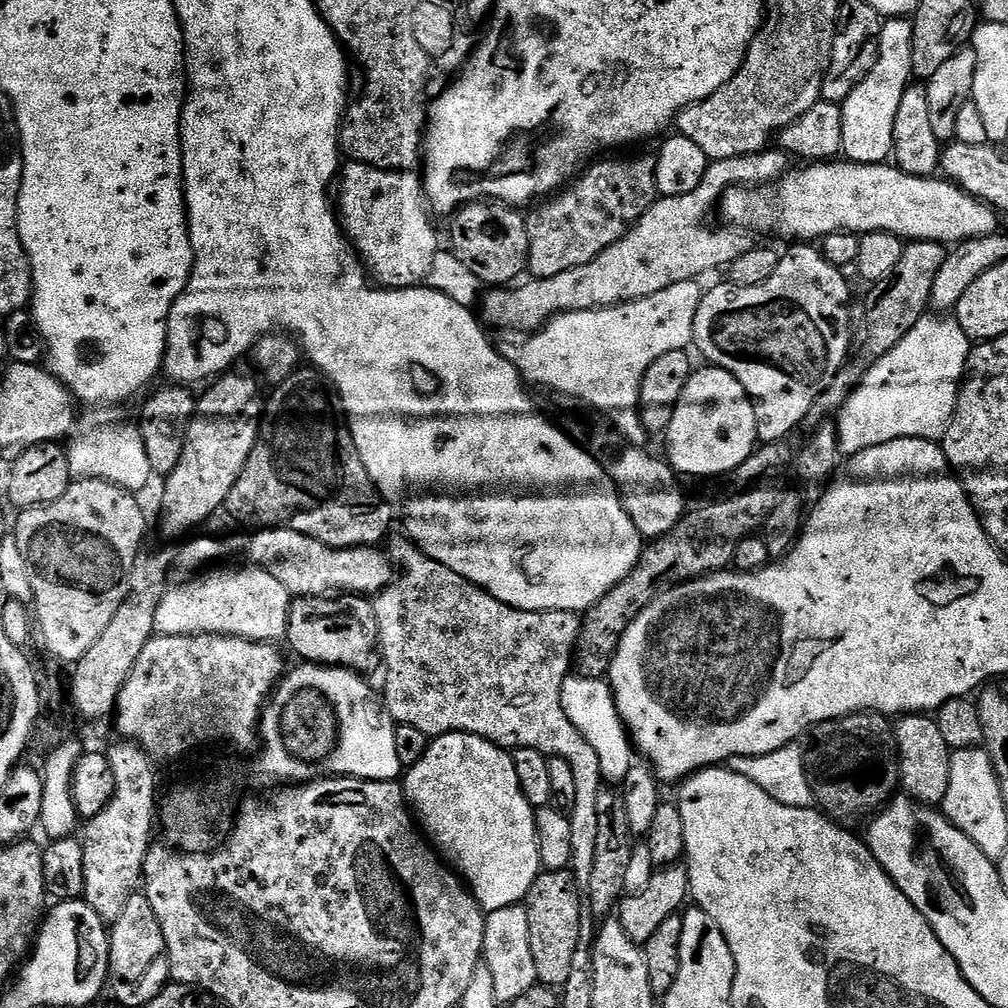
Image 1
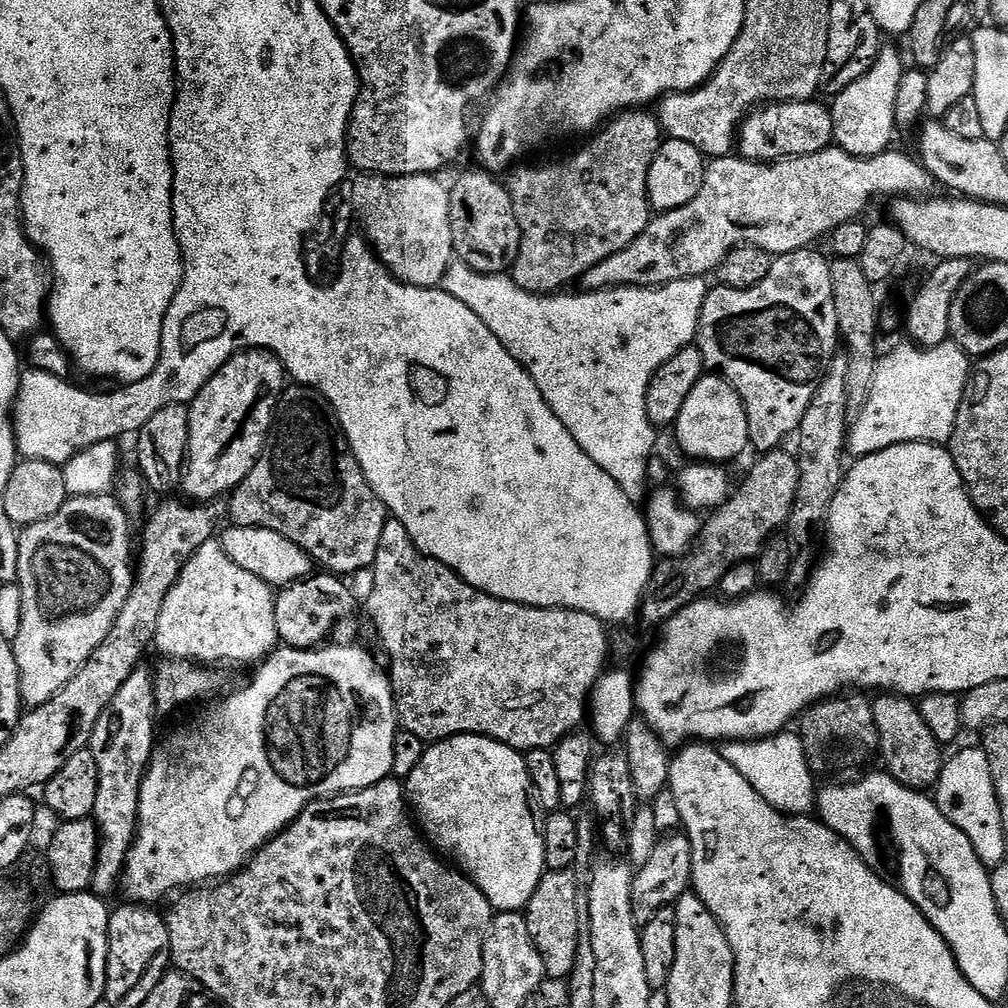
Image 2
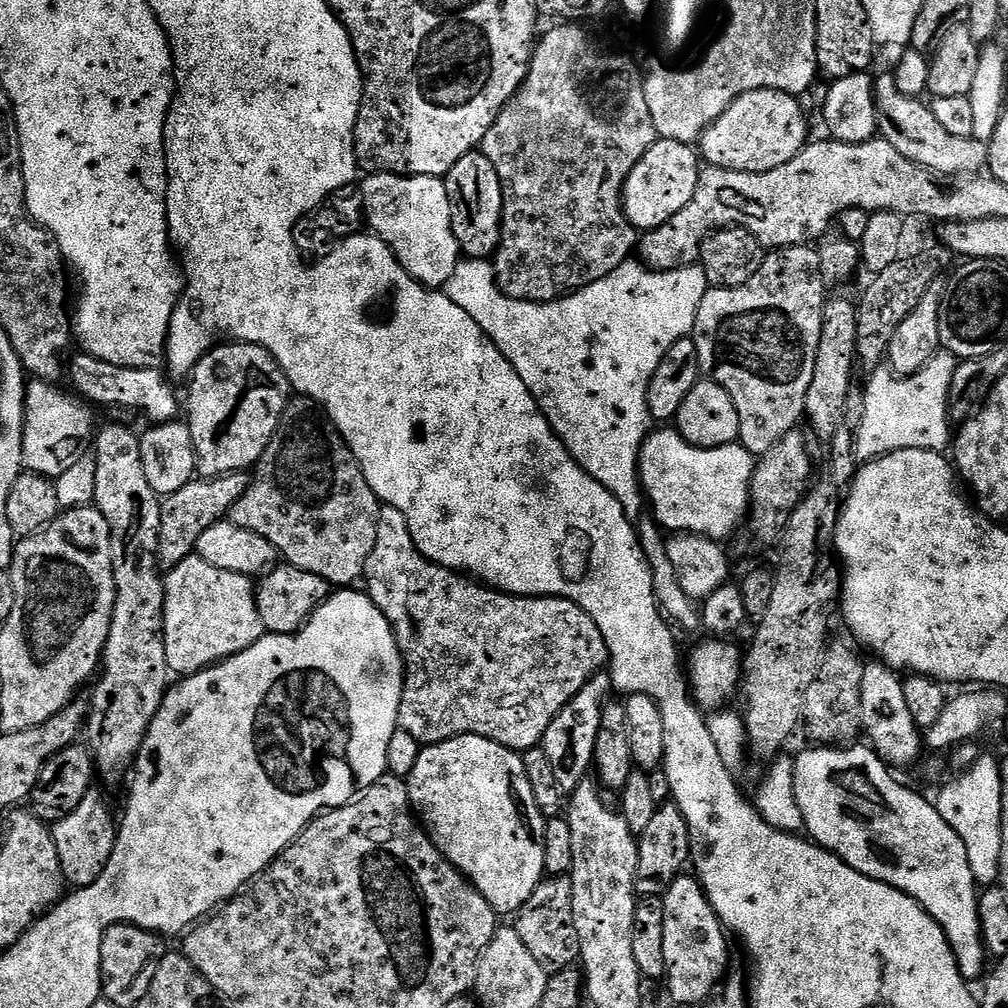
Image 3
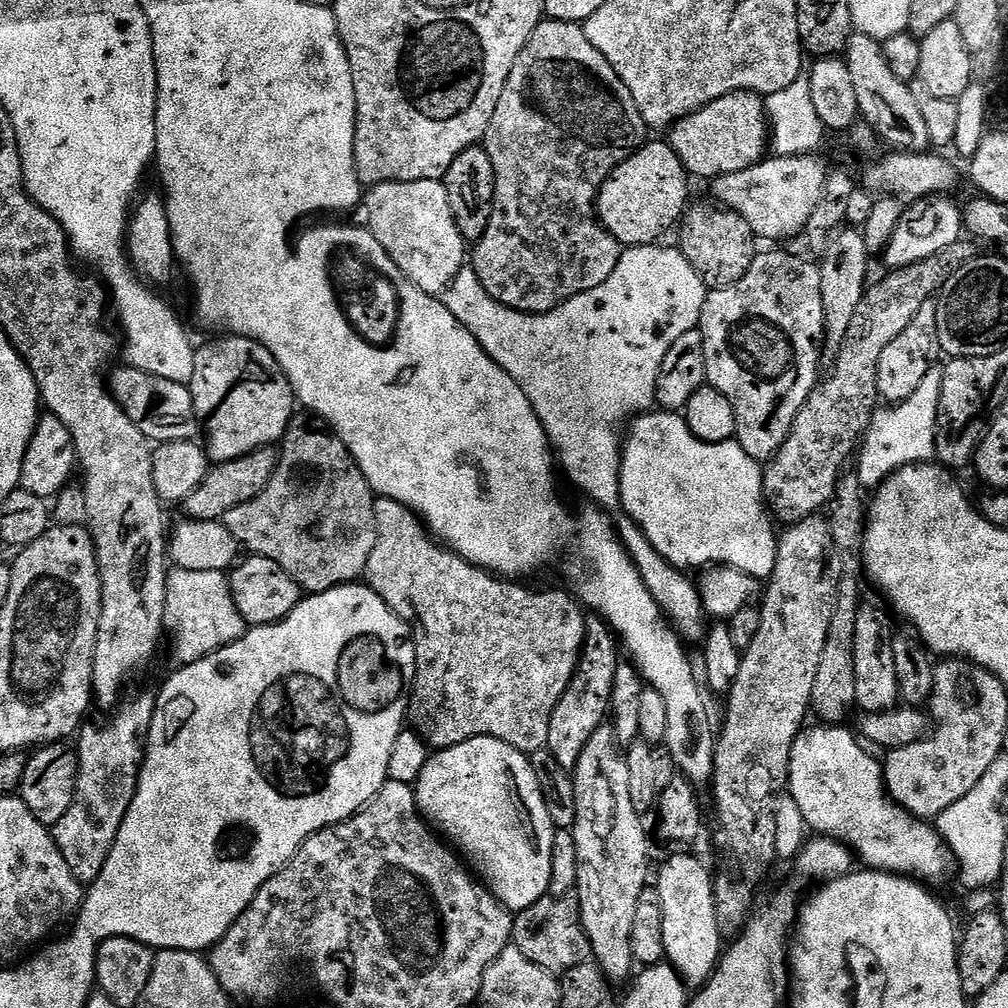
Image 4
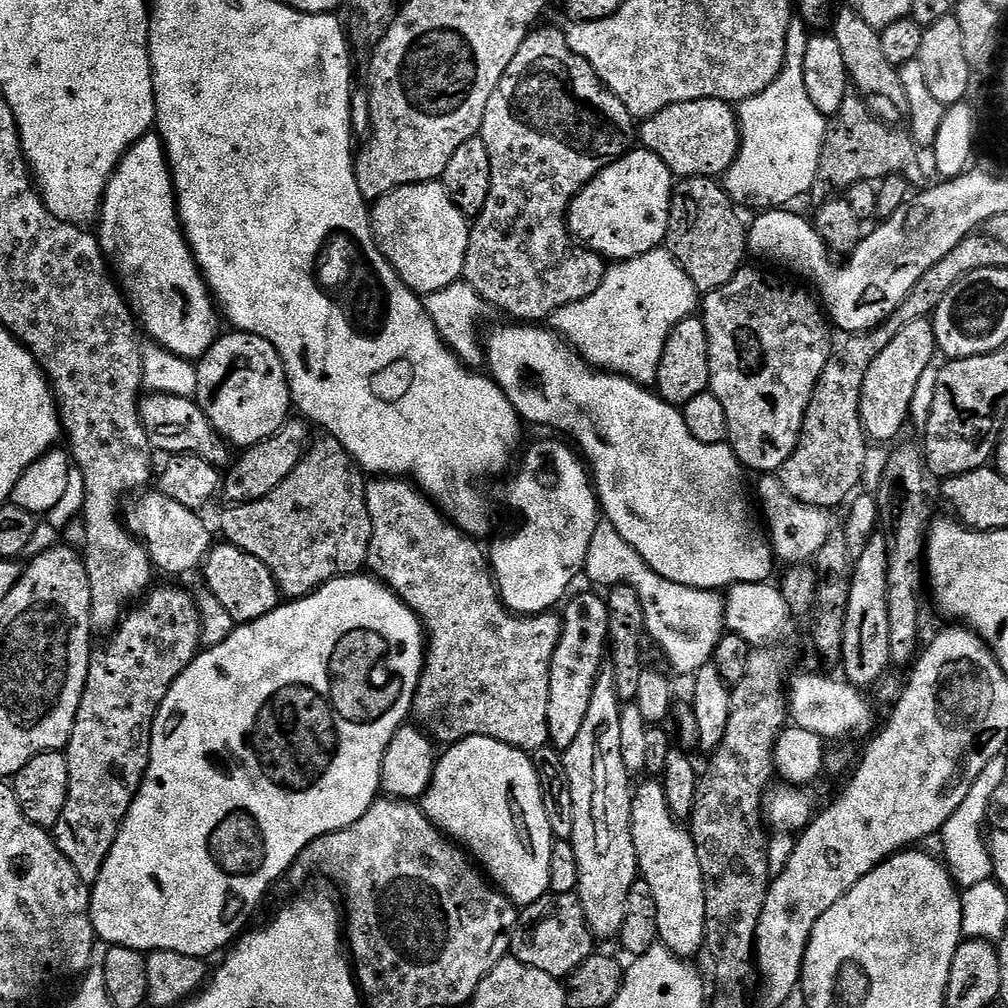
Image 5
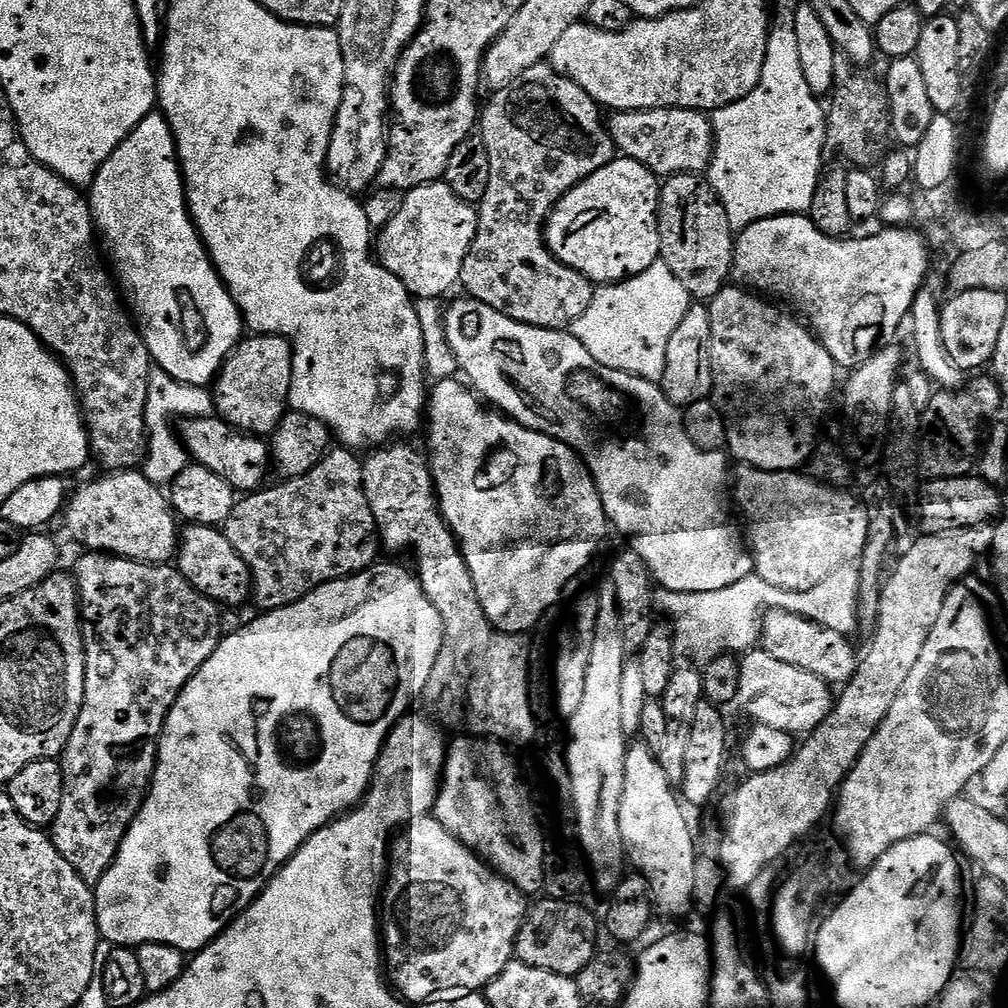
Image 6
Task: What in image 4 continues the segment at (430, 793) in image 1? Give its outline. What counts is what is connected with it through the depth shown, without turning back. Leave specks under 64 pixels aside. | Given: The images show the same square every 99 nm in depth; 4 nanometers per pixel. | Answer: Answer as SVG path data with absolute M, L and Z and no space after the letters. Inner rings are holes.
M470 738L461 744L433 751L426 766L422 766L414 791L421 816L463 857L479 883L509 912L515 914L526 910L548 895L554 829L542 790L534 778L531 759L525 753L498 738Z

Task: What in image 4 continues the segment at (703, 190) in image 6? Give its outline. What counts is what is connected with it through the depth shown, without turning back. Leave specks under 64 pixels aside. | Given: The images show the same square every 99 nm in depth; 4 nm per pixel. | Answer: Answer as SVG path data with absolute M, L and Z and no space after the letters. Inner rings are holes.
M693 203L685 211L678 225L678 247L686 262L698 270L698 278L702 278L709 290L734 286L734 282L741 280L746 270L750 270L752 259L758 251L758 240L746 218L723 206L707 203Z

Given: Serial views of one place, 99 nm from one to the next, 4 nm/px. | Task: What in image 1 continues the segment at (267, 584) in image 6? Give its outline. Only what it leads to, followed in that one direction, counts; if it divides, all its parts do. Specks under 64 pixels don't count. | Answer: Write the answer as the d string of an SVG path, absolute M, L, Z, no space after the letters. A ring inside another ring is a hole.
M304 366L271 391L272 397L267 397L254 450L250 450L242 474L238 474L234 490L230 490L226 512L238 523L249 524L252 530L289 528L331 548L379 545L379 540L383 541L389 535L394 509L376 489L366 466L362 466L358 446L354 446L352 432L348 429L344 409L333 385L317 369Z

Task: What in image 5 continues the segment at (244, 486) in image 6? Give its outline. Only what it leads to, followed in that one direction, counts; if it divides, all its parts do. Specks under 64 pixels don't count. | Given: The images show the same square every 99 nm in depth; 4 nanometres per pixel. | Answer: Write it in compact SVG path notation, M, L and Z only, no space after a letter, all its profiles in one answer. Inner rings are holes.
M154 392L141 399L140 417L148 440L157 453L197 456L221 470L227 469L233 463L233 449L217 436L210 418L206 418L206 414L195 399Z

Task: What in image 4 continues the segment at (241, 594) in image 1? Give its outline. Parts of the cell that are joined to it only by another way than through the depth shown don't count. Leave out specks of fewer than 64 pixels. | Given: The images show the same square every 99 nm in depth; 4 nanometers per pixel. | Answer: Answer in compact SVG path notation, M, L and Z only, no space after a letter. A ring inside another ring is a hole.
M173 567L168 573L164 623L167 635L172 635L172 656L180 666L200 661L240 640L248 629L237 612L225 573L182 570L178 567Z

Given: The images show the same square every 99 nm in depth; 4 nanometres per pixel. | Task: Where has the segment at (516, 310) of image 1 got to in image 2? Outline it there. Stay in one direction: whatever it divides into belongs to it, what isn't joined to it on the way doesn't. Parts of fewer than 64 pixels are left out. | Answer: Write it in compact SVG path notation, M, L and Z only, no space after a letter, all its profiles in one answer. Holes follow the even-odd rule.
M833 146L822 150L818 154L806 154L805 156L793 156L787 160L773 160L771 162L761 162L758 160L745 160L739 154L729 154L726 156L715 157L704 169L704 181L702 182L702 190L698 190L698 194L690 202L686 202L686 206L678 206L678 210L670 210L669 212L661 212L653 215L652 221L646 226L646 230L642 234L638 234L638 238L634 238L634 242L630 242L630 246L626 246L626 250L622 250L618 254L614 254L610 258L606 258L606 262L598 262L598 266L591 268L582 278L582 284L585 289L599 290L602 288L656 288L660 284L669 284L670 282L678 282L686 278L694 278L695 276L707 277L708 272L715 273L719 269L720 264L733 252L739 248L741 244L753 244L756 248L761 248L767 252L771 252L773 257L785 256L791 252L805 251L815 242L819 236L827 237L835 228L842 226L842 222L847 220L855 220L863 217L864 211L868 208L868 203L875 198L876 195L888 196L887 198L924 198L929 194L937 191L938 185L934 177L928 173L924 165L919 159L907 156L904 152L896 152L889 150L878 154L876 157L854 157L850 153L845 152L839 146Z

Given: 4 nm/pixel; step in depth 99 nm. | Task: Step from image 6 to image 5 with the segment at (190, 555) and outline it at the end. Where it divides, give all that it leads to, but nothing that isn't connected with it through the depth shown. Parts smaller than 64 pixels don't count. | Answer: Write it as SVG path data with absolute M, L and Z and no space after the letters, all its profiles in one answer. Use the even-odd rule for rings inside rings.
M220 542L208 553L202 565L203 587L218 600L219 605L230 614L236 626L249 624L270 614L282 603L282 593L270 570L254 554L246 554L238 546Z

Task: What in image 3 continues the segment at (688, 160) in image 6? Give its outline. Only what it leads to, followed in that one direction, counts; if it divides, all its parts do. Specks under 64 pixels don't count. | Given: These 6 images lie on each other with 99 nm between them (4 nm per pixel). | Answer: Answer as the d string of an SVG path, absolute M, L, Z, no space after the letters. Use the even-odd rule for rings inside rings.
M750 90L750 94L742 94L700 135L698 152L703 163L750 174L786 166L810 140L808 116L800 103L782 90Z

